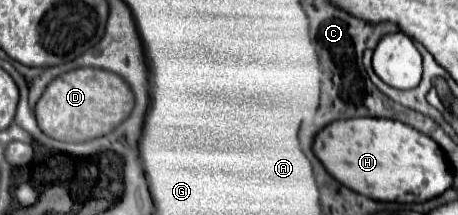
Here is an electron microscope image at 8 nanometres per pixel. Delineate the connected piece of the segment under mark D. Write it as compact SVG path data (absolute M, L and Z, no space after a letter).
M76 68L60 74L46 86L34 106L34 116L46 136L60 142L86 142L112 132L128 118L132 106L132 90L120 76L98 68Z

